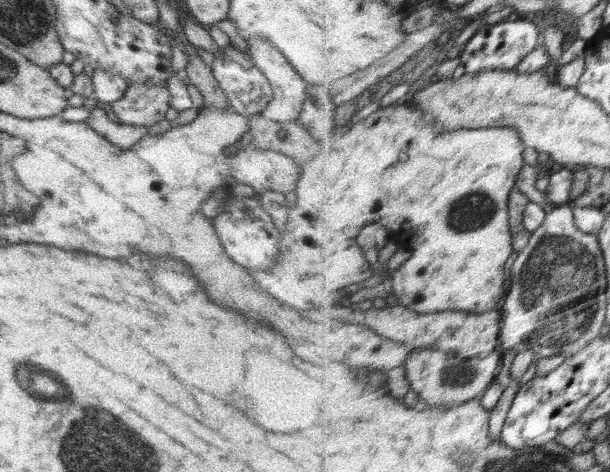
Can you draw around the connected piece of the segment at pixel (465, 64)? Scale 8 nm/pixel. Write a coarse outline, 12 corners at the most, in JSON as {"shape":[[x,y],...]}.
{"shape":[[531,17],[476,33],[453,77],[516,70],[542,42]]}

